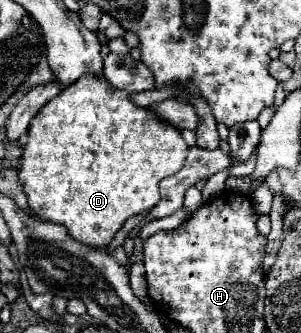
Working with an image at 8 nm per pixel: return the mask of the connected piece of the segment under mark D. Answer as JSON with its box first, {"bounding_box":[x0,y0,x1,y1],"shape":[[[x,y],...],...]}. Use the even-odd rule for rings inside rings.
{"bounding_box":[18,74,188,248],"shape":[[[84,74],[50,100],[30,122],[18,176],[34,216],[62,224],[74,240],[100,248],[110,244],[130,216],[158,204],[158,182],[184,166],[186,152],[188,144],[176,126],[160,120],[150,108],[136,106],[126,90],[112,88],[102,76]]]}

